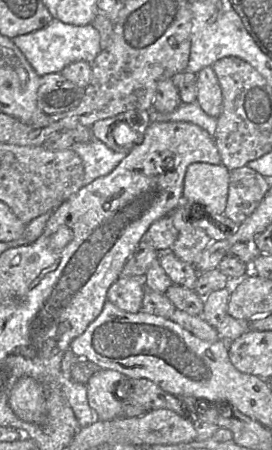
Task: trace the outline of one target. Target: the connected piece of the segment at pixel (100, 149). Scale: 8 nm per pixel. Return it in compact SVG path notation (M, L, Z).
M96 138L85 143L75 142L70 149L76 152L83 161L84 186L110 174L126 156L125 153L111 150Z

